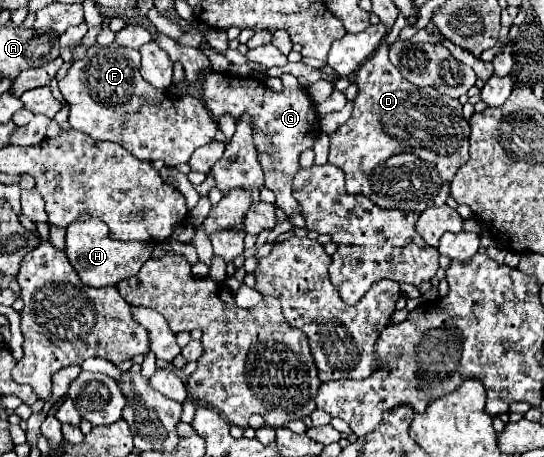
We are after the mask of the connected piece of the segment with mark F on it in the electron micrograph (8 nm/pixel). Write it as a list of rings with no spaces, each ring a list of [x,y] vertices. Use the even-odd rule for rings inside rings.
[[[98,43],[92,45],[84,59],[78,59],[68,69],[66,77],[58,83],[60,93],[70,105],[70,125],[76,131],[82,131],[90,135],[96,141],[114,141],[128,149],[134,157],[144,161],[156,161],[162,159],[168,167],[176,167],[180,163],[188,163],[194,149],[206,145],[212,141],[214,133],[218,131],[212,115],[208,113],[206,105],[192,95],[186,97],[170,97],[164,89],[154,89],[150,83],[146,83],[140,75],[140,53],[128,47],[122,47],[118,43],[110,43],[106,47],[100,47]],[[146,93],[160,93],[160,103],[146,101]]]

